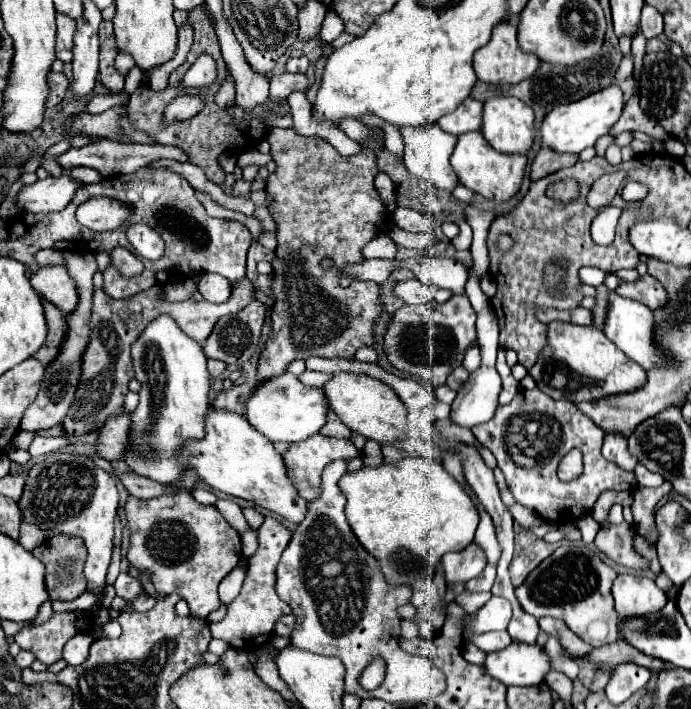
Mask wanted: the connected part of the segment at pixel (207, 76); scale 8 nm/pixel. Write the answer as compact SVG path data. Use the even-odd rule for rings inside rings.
M200 54L198 60L188 68L188 72L184 74L180 88L188 90L188 88L210 88L216 80L216 62L214 58L210 58L210 54Z

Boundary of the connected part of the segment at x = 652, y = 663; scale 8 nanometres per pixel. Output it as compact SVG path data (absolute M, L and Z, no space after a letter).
M618 638L614 644L596 648L594 652L590 652L586 656L586 662L590 662L592 666L604 664L608 668L616 668L618 664L632 662L632 664L644 666L644 668L648 668L652 672L658 672L658 670L666 668L666 662L662 662L658 658L652 658L652 656L646 656L646 654L638 652L636 648L630 648L630 644L626 644L626 640L622 640L622 638Z

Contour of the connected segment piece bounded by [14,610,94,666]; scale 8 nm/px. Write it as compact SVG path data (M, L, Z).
M56 612L42 626L24 626L14 640L20 648L30 648L44 664L54 664L62 658L64 644L78 632L86 632L92 624L92 612Z

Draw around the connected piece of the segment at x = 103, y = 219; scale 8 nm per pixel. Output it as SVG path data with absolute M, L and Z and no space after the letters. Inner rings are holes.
M92 196L76 210L78 222L94 232L114 232L130 216L132 210L128 204L122 204L120 200L106 198L106 196Z

